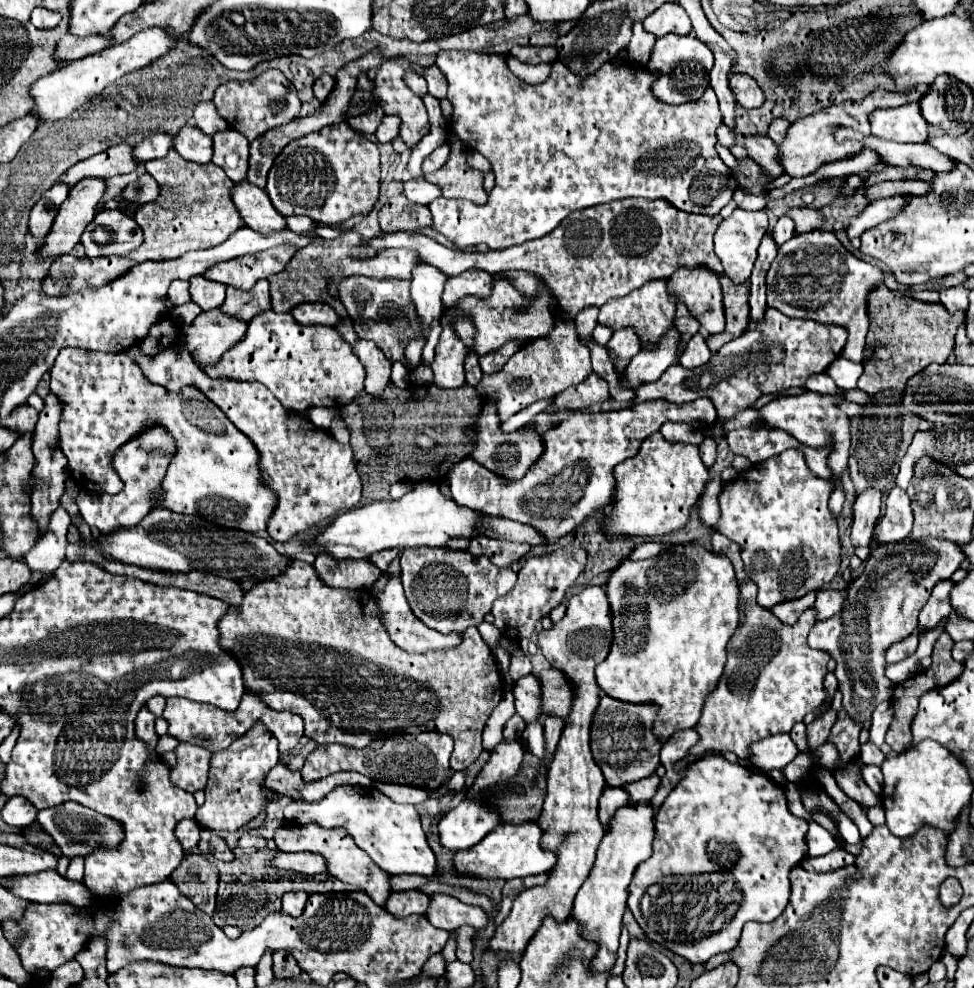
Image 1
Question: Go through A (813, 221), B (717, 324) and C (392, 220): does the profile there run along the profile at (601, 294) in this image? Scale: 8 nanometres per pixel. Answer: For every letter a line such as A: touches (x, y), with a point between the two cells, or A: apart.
A: apart
B: touches (696, 265)
C: touches (399, 230)

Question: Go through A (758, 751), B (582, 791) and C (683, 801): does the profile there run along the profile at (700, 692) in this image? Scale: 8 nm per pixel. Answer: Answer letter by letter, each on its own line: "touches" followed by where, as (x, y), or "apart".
A: apart
B: touches (611, 641)
C: apart

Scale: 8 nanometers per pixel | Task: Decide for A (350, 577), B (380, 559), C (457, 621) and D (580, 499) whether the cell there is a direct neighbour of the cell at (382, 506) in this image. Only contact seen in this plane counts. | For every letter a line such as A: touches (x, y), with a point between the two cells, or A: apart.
A: touches (343, 559)
B: touches (384, 549)
C: touches (425, 546)
D: touches (468, 507)

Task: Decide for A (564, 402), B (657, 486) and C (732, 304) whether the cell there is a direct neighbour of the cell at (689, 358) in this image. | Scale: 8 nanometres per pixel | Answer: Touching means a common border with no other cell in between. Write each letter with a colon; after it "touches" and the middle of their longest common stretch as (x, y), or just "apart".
A: apart
B: apart
C: touches (707, 345)

